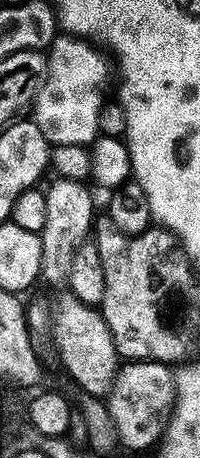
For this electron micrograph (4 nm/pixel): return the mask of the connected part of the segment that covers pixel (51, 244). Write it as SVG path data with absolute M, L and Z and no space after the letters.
M64 179L55 183L46 196L44 226L40 228L44 246L42 280L52 286L65 287L69 283L76 254L91 239L96 215L94 216L94 196L89 185Z

